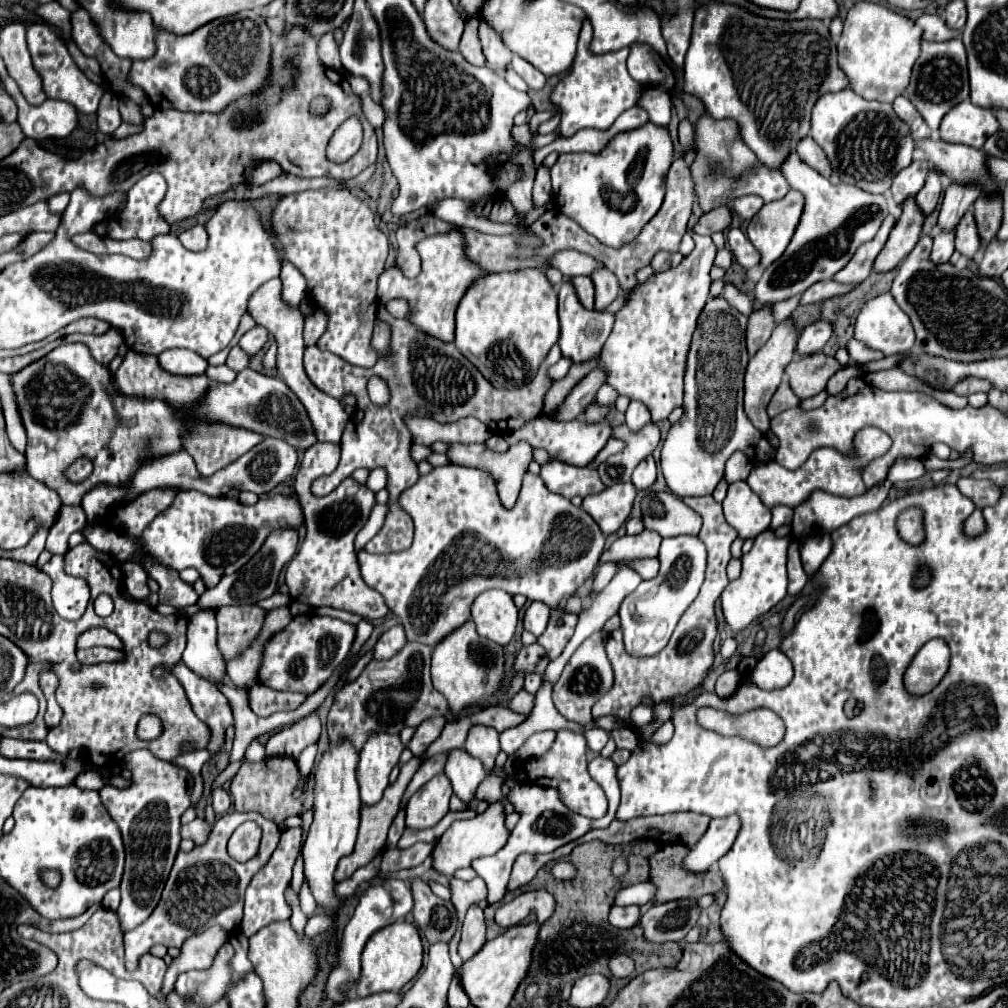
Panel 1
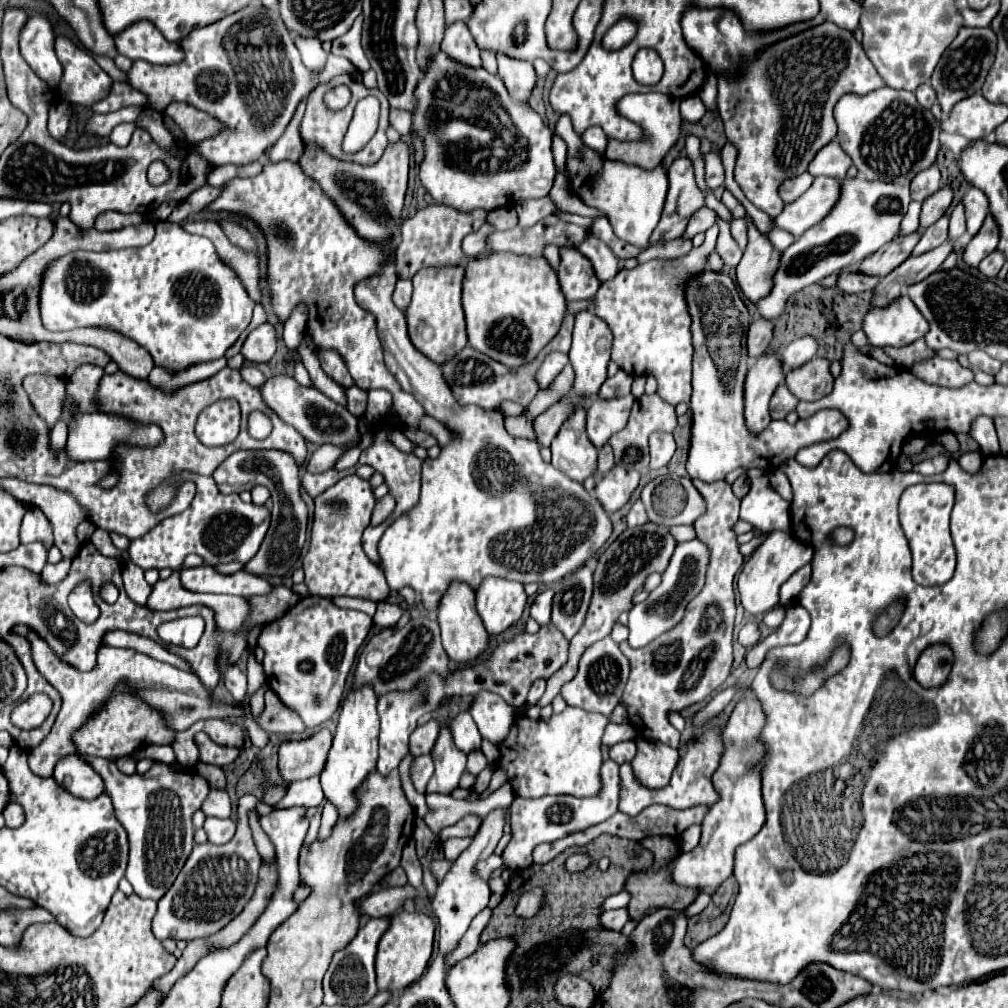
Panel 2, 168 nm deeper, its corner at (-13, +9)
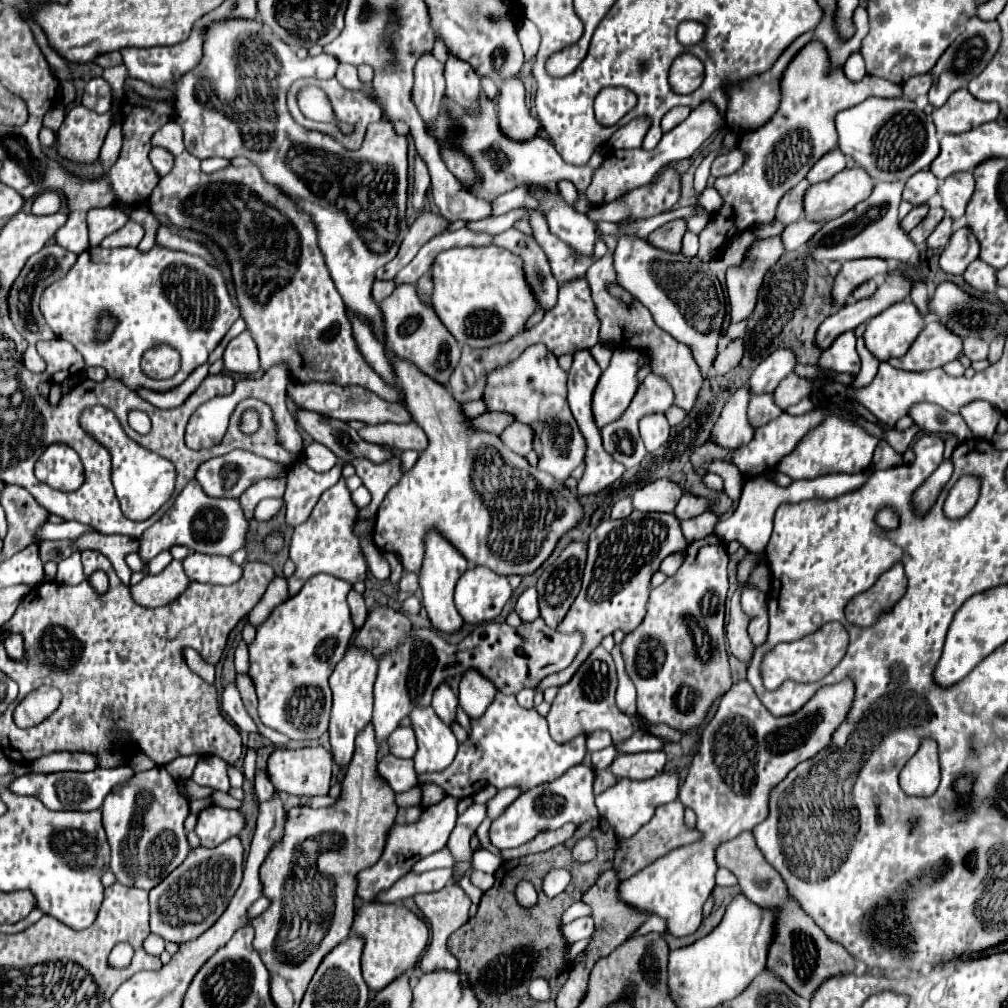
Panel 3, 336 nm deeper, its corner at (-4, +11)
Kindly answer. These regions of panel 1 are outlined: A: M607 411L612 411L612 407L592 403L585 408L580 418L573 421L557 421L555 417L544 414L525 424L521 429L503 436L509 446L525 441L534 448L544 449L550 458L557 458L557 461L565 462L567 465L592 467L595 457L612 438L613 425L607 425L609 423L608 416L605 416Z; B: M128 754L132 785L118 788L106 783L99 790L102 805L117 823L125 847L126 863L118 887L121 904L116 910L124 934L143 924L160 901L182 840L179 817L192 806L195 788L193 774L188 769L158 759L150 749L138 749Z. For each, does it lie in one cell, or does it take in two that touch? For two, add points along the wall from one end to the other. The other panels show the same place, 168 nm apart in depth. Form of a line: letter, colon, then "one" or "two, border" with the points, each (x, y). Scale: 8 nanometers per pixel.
A: two, border (581, 417), (588, 423), (606, 420)
B: one

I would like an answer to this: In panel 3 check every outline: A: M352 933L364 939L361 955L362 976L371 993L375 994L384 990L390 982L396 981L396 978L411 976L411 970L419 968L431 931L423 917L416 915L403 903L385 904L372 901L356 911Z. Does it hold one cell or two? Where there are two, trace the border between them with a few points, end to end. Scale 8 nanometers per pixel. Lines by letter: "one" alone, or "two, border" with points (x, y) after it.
A: one

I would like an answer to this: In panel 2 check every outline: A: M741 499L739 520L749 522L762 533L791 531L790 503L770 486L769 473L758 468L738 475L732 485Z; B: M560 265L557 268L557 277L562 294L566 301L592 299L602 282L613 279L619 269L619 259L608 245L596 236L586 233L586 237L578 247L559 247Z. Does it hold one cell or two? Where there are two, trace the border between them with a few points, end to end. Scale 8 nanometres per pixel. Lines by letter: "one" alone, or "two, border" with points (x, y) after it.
A: two, border (746, 472), (750, 480), (750, 487), (740, 498)
B: two, border (577, 247), (591, 263), (593, 272), (600, 283)

